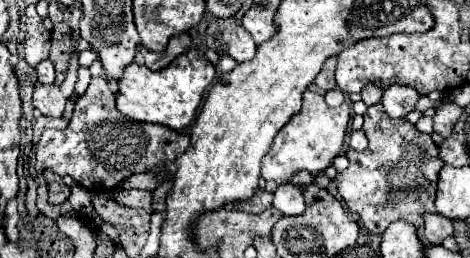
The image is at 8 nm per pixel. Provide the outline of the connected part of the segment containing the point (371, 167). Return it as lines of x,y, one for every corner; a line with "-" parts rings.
380,103
368,107
362,131
368,137
368,149
362,153
352,149
346,151
350,167
336,175
338,193
370,233
380,235
398,219
412,223
416,229
422,228
423,214
436,212
438,175
444,167
436,143
430,135
420,133
410,121
384,115

